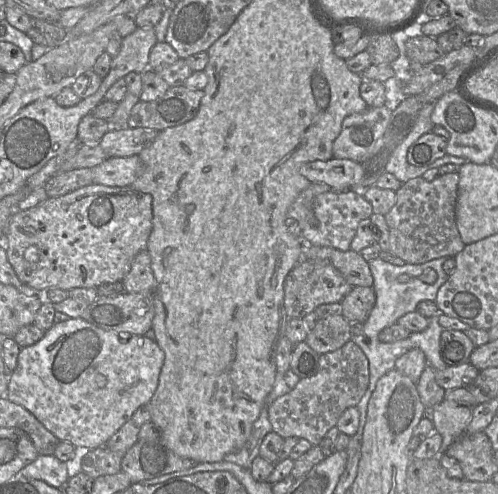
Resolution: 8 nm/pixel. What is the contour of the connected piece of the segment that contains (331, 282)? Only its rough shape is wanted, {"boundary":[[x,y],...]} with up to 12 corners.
{"boundary":[[301,261],[284,282],[283,316],[303,318],[352,288],[330,263]]}

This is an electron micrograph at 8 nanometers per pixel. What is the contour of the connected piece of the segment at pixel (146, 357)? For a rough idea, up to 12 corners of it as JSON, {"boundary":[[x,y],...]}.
{"boundary":[[83,318],[21,348],[5,397],[79,455],[154,395],[165,354]]}

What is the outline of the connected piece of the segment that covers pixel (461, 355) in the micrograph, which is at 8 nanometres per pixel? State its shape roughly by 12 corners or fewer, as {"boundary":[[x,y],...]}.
{"boundary":[[443,330],[440,354],[448,366],[469,363],[475,345],[465,332]]}

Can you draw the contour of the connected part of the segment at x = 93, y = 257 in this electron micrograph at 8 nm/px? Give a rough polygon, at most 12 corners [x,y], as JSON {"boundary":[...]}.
{"boundary":[[92,183],[15,210],[2,243],[34,293],[122,282],[152,196]]}

